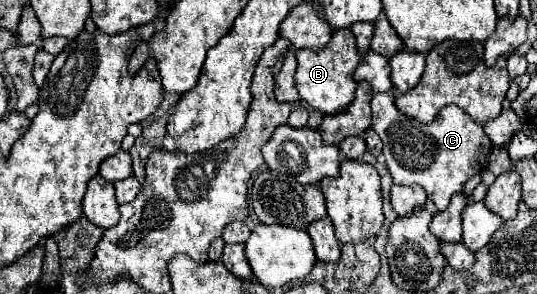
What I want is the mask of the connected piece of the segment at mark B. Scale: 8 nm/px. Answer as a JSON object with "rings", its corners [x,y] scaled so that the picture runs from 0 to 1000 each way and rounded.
{"rings":[[[652,95],[622,102],[622,122],[615,129],[615,143],[592,177],[574,170],[574,163],[555,170],[551,204],[555,204],[555,231],[547,252],[551,306],[555,306],[559,333],[566,347],[574,347],[585,374],[592,374],[600,388],[626,388],[626,381],[641,374],[652,354],[652,340],[659,340],[663,279],[655,265],[655,252],[659,252],[663,224],[670,218],[670,184],[663,177],[663,136],[659,136],[659,116],[652,109]]]}

